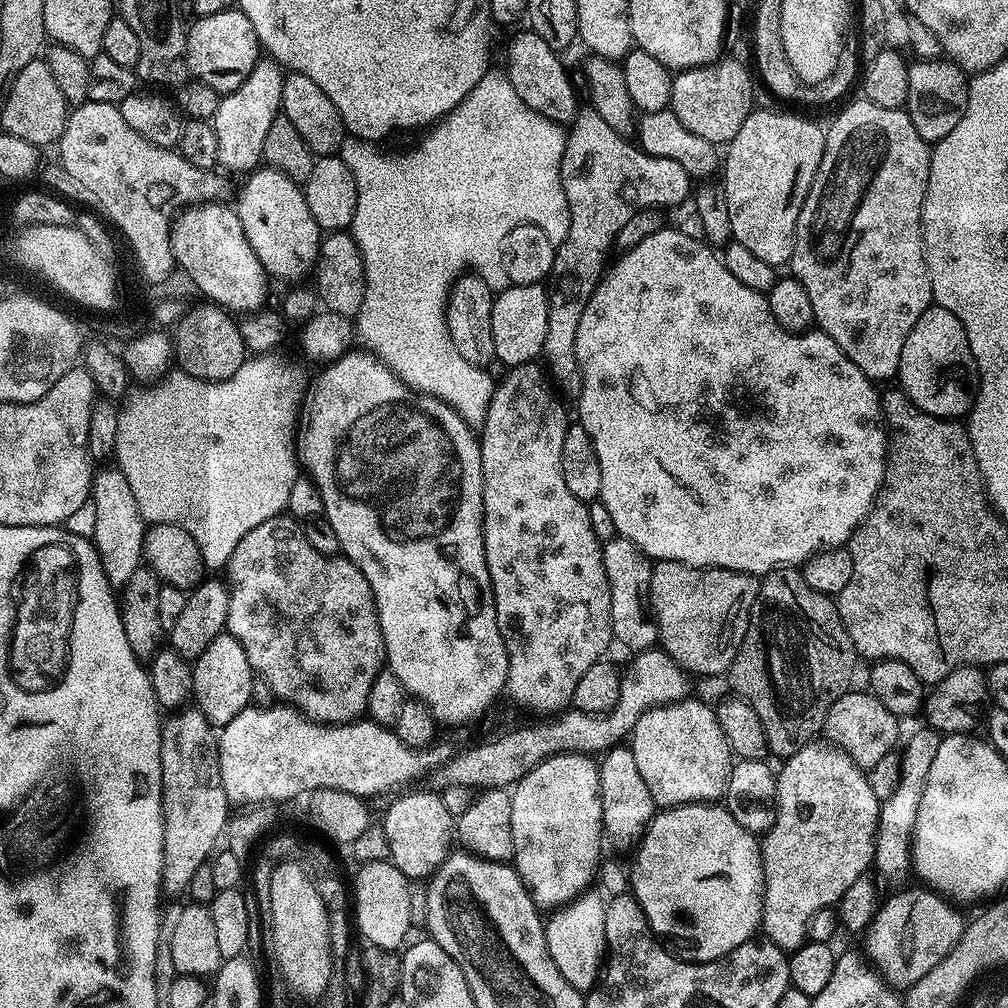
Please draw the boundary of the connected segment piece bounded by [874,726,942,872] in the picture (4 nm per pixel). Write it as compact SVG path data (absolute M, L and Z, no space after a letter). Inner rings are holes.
M921 726L902 748L900 757L900 781L890 799L880 805L880 826L876 834L875 867L884 872L900 872L910 864L912 850L912 827L918 814L918 806L922 802L922 790L926 790L926 778L930 774L930 762L934 762L934 754L938 754L941 733L935 728Z

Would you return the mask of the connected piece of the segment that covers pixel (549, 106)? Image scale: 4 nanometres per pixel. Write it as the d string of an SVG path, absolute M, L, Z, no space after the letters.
M531 30L520 32L508 44L508 65L506 71L510 78L510 86L514 86L518 98L530 106L530 110L538 110L546 118L561 126L571 125L578 111L576 92L572 89L572 80L559 60L557 49L546 46L542 38Z

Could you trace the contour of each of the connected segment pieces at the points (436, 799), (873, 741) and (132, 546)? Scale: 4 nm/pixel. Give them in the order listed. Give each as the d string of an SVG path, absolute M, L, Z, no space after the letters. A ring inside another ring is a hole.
M427 791L408 792L398 797L382 817L386 842L390 842L388 859L412 882L424 882L431 878L454 848L454 818L450 810L442 806L440 795Z
M849 690L830 706L830 710L824 719L822 736L829 745L835 746L845 752L852 761L862 769L873 768L887 752L897 747L896 739L900 736L901 721L871 691L856 692Z
M118 466L111 467L101 472L99 469L92 478L90 500L94 504L96 523L91 541L96 546L108 583L123 586L130 574L142 567L146 521L138 510L138 501L130 490L130 482L126 482L126 474L122 474Z

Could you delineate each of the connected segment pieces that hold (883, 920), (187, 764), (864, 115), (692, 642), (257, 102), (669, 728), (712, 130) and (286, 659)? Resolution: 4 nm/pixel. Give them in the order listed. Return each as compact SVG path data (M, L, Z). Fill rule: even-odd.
M919 887L896 892L889 900L887 897L876 911L872 925L862 936L864 948L868 951L867 963L893 990L908 989L933 970L958 942L966 923L965 917L960 917L939 892Z
M180 710L163 721L160 729L160 770L161 770L161 818L164 820L164 865L160 882L165 893L172 896L187 893L190 878L198 866L209 863L216 839L221 839L230 819L230 805L226 792L222 790L220 778L220 755L218 736L213 725L198 710Z
M857 98L853 104L845 103L840 113L836 116L836 121L832 125L827 125L824 138L824 153L822 162L818 166L818 174L806 194L806 202L798 214L798 226L796 227L796 241L794 242L794 254L790 261L791 275L796 277L809 296L810 302L814 306L814 318L819 331L824 332L862 370L873 382L888 380L897 375L900 370L900 359L902 358L902 346L906 343L906 338L910 330L914 330L914 322L922 318L922 314L931 308L934 301L932 299L932 283L928 273L928 263L924 257L924 235L922 234L922 206L926 198L926 186L930 178L930 158L932 148L930 144L918 136L914 128L914 123L908 116L904 108L887 108L886 106L874 106L874 102L863 98Z
M655 561L650 574L650 598L659 647L693 677L727 673L742 646L757 591L757 577L746 572Z
M261 58L256 61L254 70L238 86L238 90L221 95L220 105L210 121L217 139L218 164L221 169L232 172L251 173L259 169L264 155L266 134L276 116L281 115L282 82L285 73L279 64L271 58Z
M685 698L650 709L634 726L630 747L634 762L638 762L638 774L650 789L650 798L657 809L677 808L679 804L706 804L716 802L727 793L728 779L732 773L734 757L722 734L722 726L716 721L715 707L700 700Z
M721 58L712 61L711 64L703 64L701 68L686 68L677 71L672 78L672 103L670 110L678 118L678 122L682 122L682 126L686 126L686 130L690 130L690 134L698 134L698 138L706 138L710 143L717 146L727 145L728 141L734 138L734 134L738 134L738 130L742 130L742 122L746 122L746 118L754 111L754 104L752 104L752 80L754 84L754 76L751 71L748 72L736 60L727 60Z
M281 514L262 522L262 526L254 526L254 530L250 530L250 534L246 534L246 538L242 538L238 546L234 546L234 554L230 554L228 559L226 583L228 585L227 635L238 638L242 650L246 650L246 658L250 662L253 673L259 679L266 681L277 701L296 708L307 720L313 720L316 724L350 724L367 713L370 686L374 686L374 678L378 678L378 674L385 671L386 657L380 619L376 613L376 595L372 592L370 582L366 582L362 570L358 570L358 566L345 560L343 555L327 556L314 550L314 546L306 542L303 527L291 515Z

